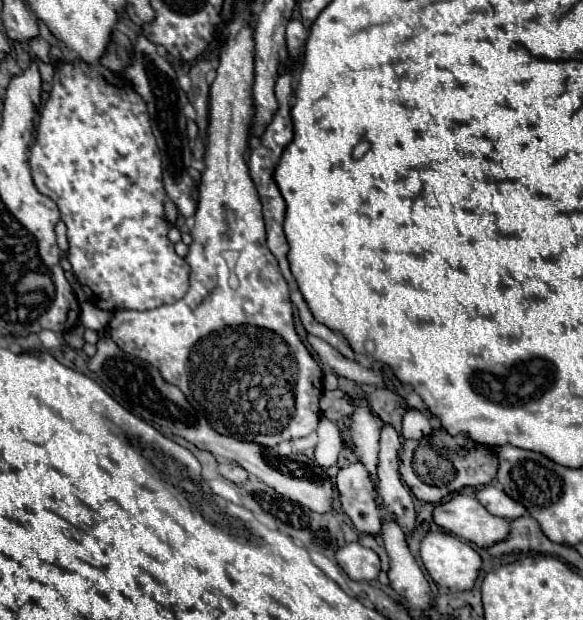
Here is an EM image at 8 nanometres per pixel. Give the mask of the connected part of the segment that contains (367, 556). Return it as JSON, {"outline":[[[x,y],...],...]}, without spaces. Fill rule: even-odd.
{"outline":[[[349,542],[337,550],[339,566],[349,574],[351,580],[375,580],[381,572],[381,562],[377,552],[363,548],[359,542]]]}

